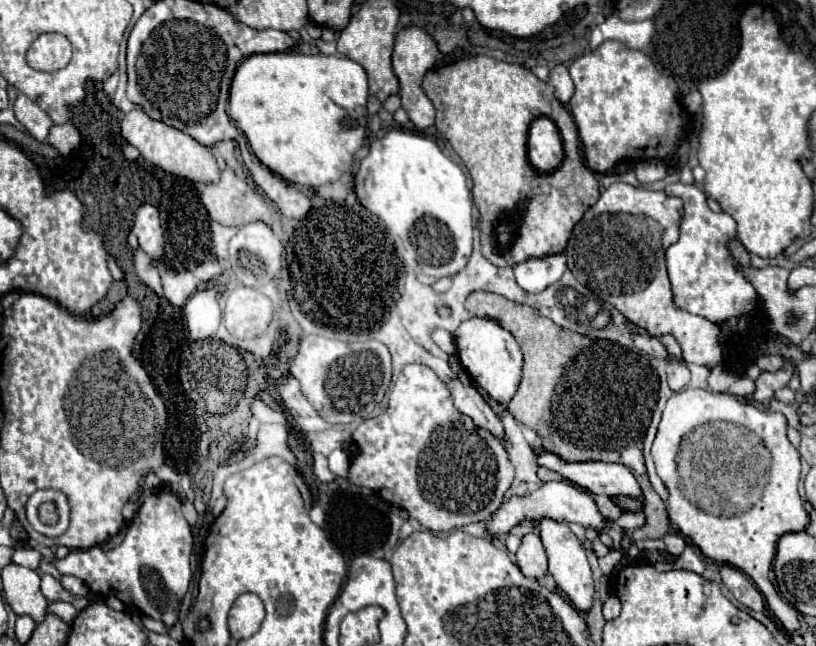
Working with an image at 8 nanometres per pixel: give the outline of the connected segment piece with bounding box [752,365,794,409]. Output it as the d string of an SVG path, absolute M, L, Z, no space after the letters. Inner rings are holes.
M792 365L782 369L782 371L776 371L776 373L762 373L760 379L756 381L756 391L752 395L752 399L756 401L756 407L760 409L766 409L766 403L772 399L772 393L784 385L788 385L790 381L790 375L792 375Z

